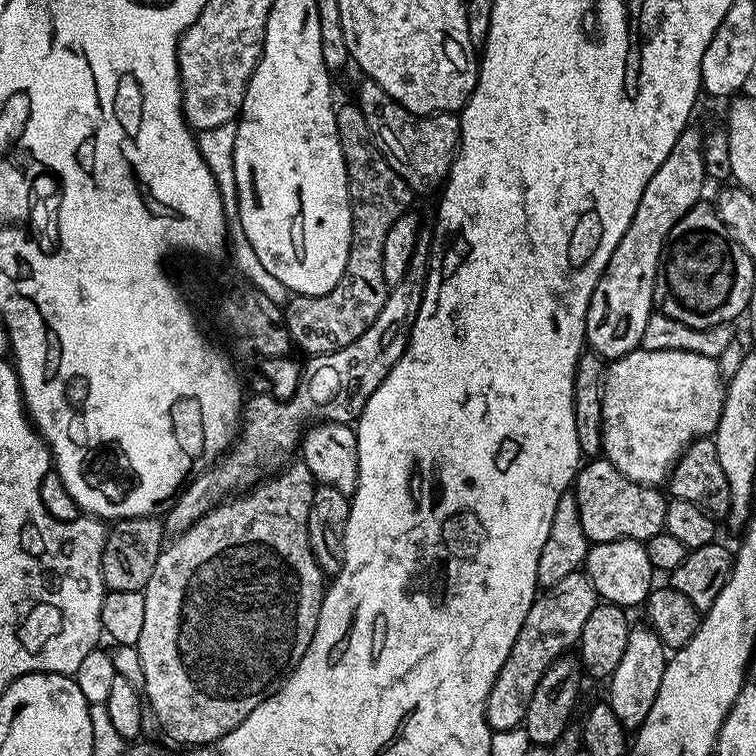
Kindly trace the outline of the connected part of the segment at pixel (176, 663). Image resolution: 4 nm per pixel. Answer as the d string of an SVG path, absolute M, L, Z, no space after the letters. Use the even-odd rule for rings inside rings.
M302 462L289 463L283 470L261 480L255 488L225 500L214 510L210 510L210 514L198 518L194 526L179 533L173 539L176 540L173 544L172 541L165 543L160 549L158 562L154 562L154 574L150 574L150 582L146 582L144 587L146 615L142 621L142 638L138 638L134 652L140 655L140 668L144 671L142 692L150 705L151 715L152 712L156 715L157 722L164 727L164 732L170 739L188 744L187 746L216 743L230 730L238 727L263 700L268 699L300 663L302 654L306 654L310 638L314 638L314 626L318 622L318 610L324 601L326 587L326 576L315 560L310 546L310 534L307 533L313 489L314 481L308 467Z

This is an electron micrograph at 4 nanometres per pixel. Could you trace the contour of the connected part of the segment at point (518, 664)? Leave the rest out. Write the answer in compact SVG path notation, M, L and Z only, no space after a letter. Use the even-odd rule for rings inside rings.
M583 570L566 574L562 582L554 582L554 586L543 589L537 595L484 707L488 726L493 733L519 729L523 725L526 706L530 706L534 686L538 686L542 674L546 674L552 661L577 647L582 626L586 626L586 618L590 618L597 602L594 586L588 573Z

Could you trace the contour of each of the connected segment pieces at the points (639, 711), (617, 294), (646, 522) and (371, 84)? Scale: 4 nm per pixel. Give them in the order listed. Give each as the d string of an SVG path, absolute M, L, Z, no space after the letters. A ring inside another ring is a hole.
M647 626L633 627L628 633L626 651L622 654L622 662L618 662L618 670L614 670L614 674L606 680L606 703L612 708L624 729L639 728L646 714L650 714L650 706L654 706L654 698L658 698L658 686L662 686L665 663L666 649L658 634Z
M695 126L684 129L666 162L662 162L662 166L654 170L654 178L646 182L642 202L638 202L638 210L634 210L634 218L626 234L622 234L622 242L618 242L598 286L594 286L586 314L584 339L587 347L597 352L605 362L622 358L640 347L642 330L646 330L646 322L654 311L656 275L668 235L694 205L701 203L703 197L700 195L706 185L704 137L705 133L699 132Z
M607 458L589 459L576 474L574 491L582 530L592 544L615 540L645 542L664 532L668 505L665 493L659 487L626 478Z
M367 78L361 81L354 102L362 110L366 126L370 126L380 151L413 193L435 193L448 179L448 172L452 169L452 163L456 161L456 149L460 146L459 115L437 112L434 116L416 116L401 104L396 104L394 98L390 98L390 94L386 94L386 90L378 86L378 82Z

